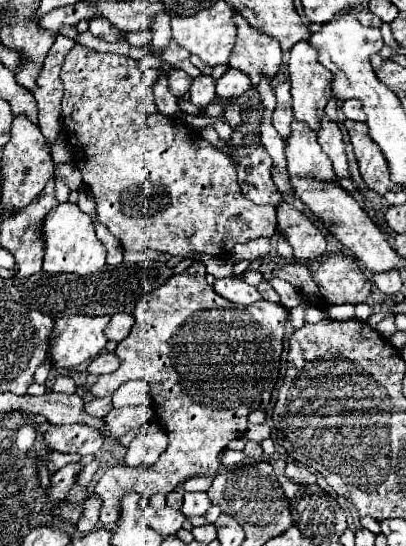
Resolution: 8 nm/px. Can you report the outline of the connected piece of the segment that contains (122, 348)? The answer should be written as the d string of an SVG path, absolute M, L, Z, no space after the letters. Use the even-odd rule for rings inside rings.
M194 261L184 273L170 277L162 287L158 287L158 289L154 289L152 293L144 295L144 297L136 303L134 317L134 327L132 327L130 335L128 335L124 341L120 341L118 347L116 347L116 355L122 359L120 367L118 367L114 373L108 373L108 375L98 377L98 381L90 387L90 393L92 393L92 397L112 395L122 383L132 381L132 379L144 379L144 381L150 385L150 407L152 407L152 411L154 411L154 415L156 415L156 423L158 423L158 425L166 431L166 435L168 435L168 449L166 449L166 451L160 455L160 459L158 459L154 465L150 465L150 467L146 467L146 465L144 465L144 467L128 467L124 461L120 461L120 463L116 463L114 467L110 467L110 469L104 471L104 475L100 477L100 481L98 481L98 485L96 485L96 495L100 495L100 497L104 499L104 507L102 507L102 511L100 511L100 523L104 523L104 525L110 525L110 523L116 523L116 521L118 521L118 517L120 517L120 513L122 513L122 497L124 497L126 493L130 493L130 491L142 493L142 497L146 497L146 499L159 493L167 495L174 491L176 486L190 477L196 475L214 476L219 469L222 469L220 453L226 449L226 445L228 445L232 439L238 439L238 437L242 437L242 435L246 433L248 415L250 415L254 409L264 409L264 407L270 403L270 395L272 395L272 389L274 389L274 385L276 385L278 369L280 369L282 337L284 337L284 325L286 325L288 311L286 311L286 307L276 305L276 303L270 303L270 301L264 301L264 299L262 299L262 301L256 301L254 305L248 305L248 307L236 307L236 305L228 303L226 299L218 297L218 293L214 293L214 289L206 283L206 267L204 267L204 263ZM208 317L254 317L254 321L252 321L252 323L242 323L242 321L240 321L240 323L230 323L230 325L226 325L224 321L208 323ZM220 347L226 347L226 349L228 349L226 355L220 351Z

